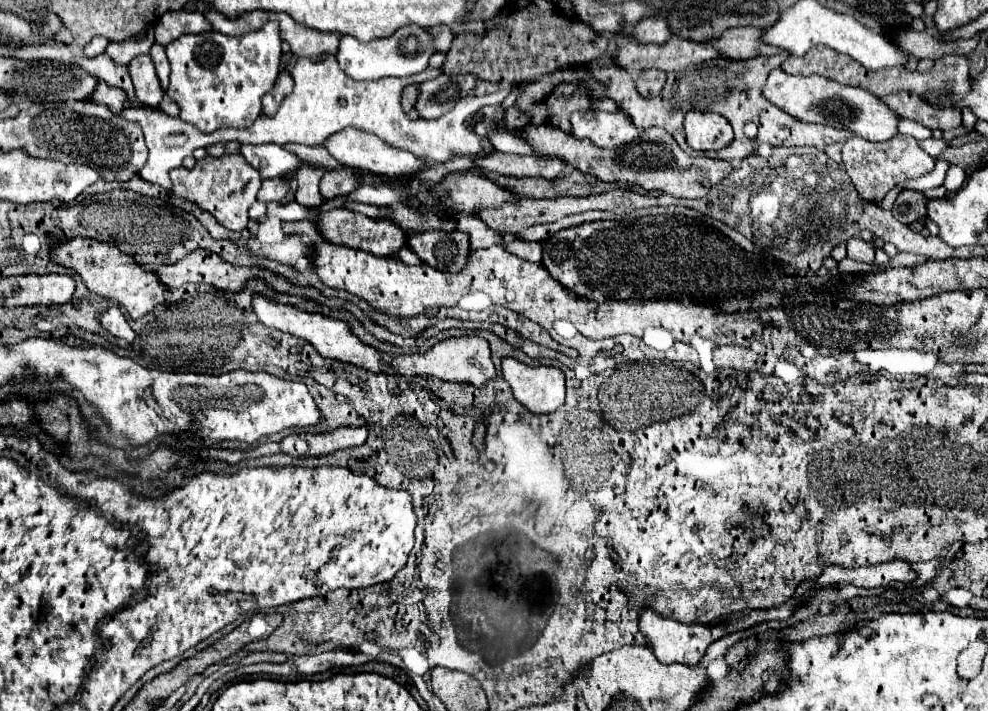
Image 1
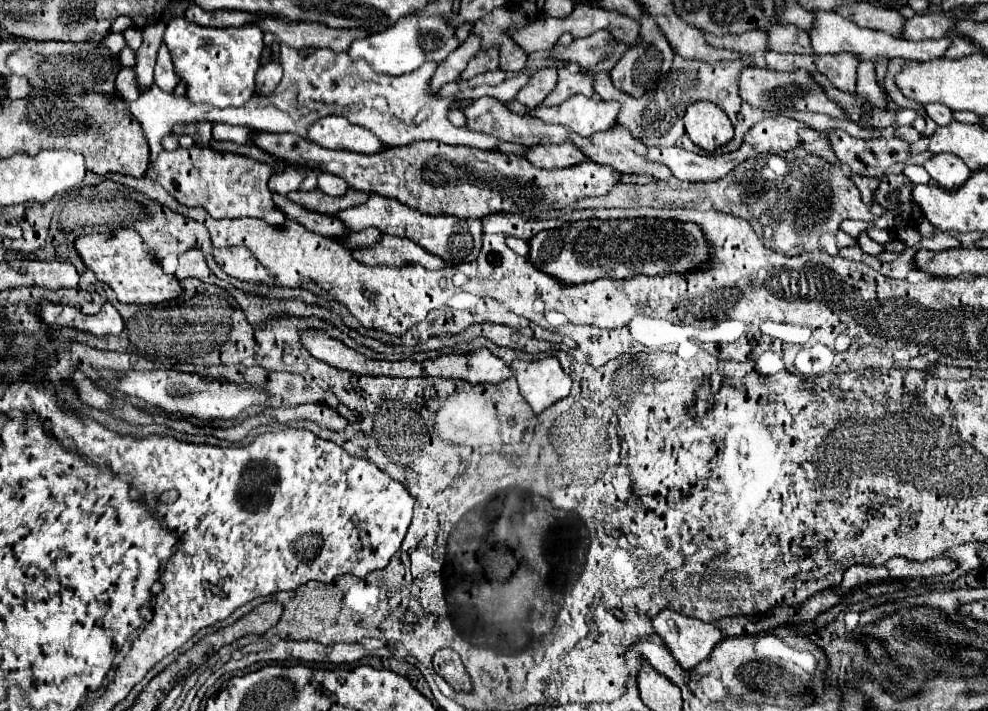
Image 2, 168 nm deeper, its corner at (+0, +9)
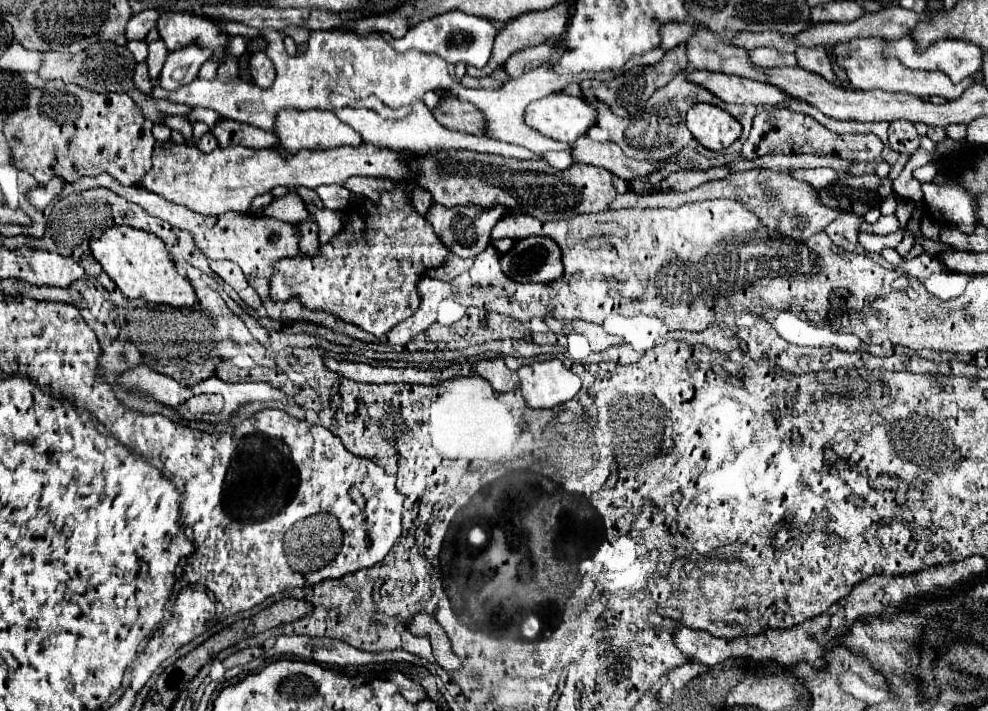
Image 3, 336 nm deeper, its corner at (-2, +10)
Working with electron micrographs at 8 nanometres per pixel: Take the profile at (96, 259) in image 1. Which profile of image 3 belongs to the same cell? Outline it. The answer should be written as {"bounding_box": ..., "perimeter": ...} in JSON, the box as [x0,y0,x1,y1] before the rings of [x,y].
{"bounding_box":[91,226,197,308],"perimeter":[[[129,226],[107,228],[101,238],[91,242],[91,252],[125,298],[143,298],[147,302],[169,304],[175,308],[193,306],[197,302],[189,280],[177,274],[175,262],[171,260],[163,240],[149,232],[133,230]]]}

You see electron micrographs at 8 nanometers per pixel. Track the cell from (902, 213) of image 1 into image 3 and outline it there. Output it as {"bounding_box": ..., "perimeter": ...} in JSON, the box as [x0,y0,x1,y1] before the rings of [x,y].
{"bounding_box":[819,174,893,216],"perimeter":[[[875,174],[867,176],[839,176],[833,184],[819,188],[819,202],[829,208],[841,208],[845,212],[863,216],[871,208],[879,208],[883,198],[893,192],[893,182],[889,178],[879,178]]]}

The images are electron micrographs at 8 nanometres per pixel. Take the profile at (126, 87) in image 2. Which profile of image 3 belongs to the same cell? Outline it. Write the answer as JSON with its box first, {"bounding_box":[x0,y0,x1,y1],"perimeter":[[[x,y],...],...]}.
{"bounding_box":[133,62,153,94],"perimeter":[[[141,62],[141,64],[137,66],[133,80],[135,80],[135,86],[137,86],[137,88],[139,88],[143,94],[151,94],[151,90],[153,90],[153,84],[151,84],[151,78],[149,78],[147,64],[145,64],[145,62]]]}

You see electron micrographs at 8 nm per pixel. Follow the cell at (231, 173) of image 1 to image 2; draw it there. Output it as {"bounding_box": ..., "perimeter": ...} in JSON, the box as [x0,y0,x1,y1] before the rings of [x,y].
{"bounding_box":[155,147,273,219],"perimeter":[[[181,147],[177,151],[163,151],[163,155],[159,155],[159,163],[155,163],[155,175],[159,175],[163,189],[179,199],[179,203],[203,207],[213,219],[263,217],[261,209],[273,209],[267,187],[273,169],[267,163],[255,161],[247,155],[203,147]]]}

